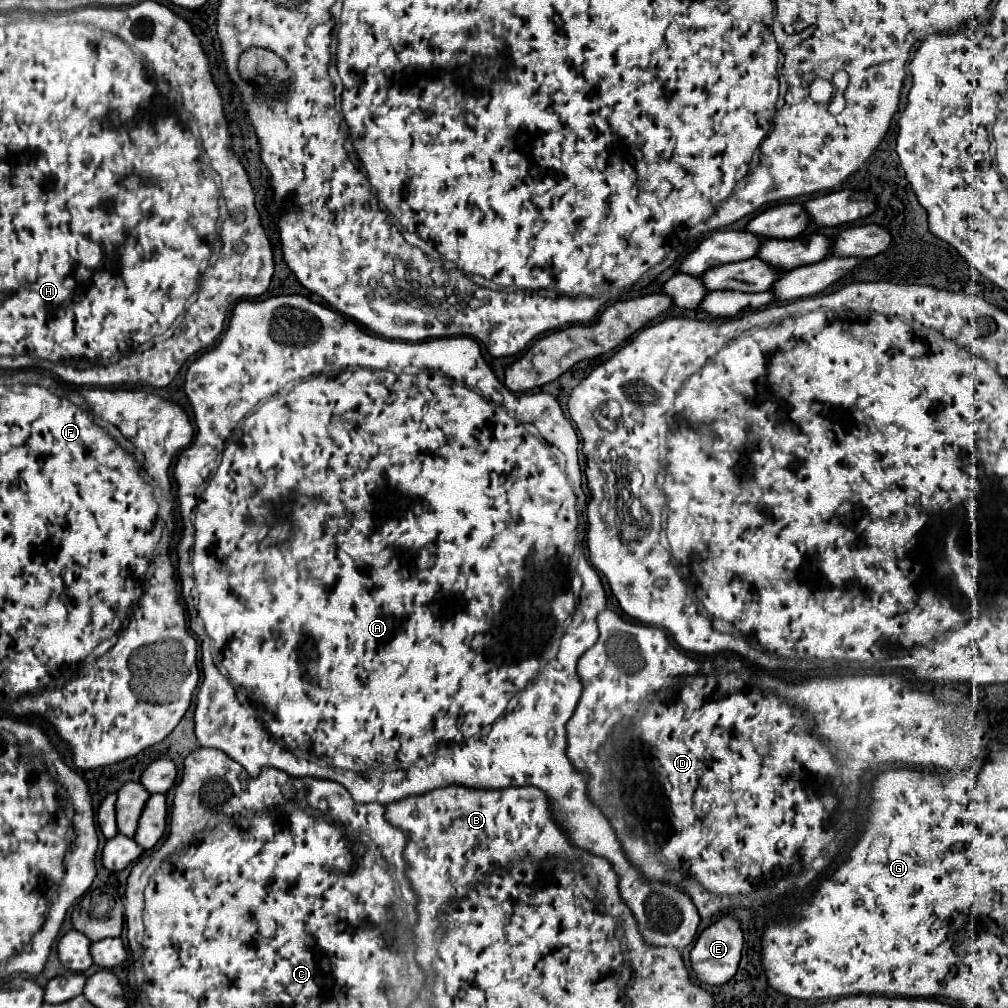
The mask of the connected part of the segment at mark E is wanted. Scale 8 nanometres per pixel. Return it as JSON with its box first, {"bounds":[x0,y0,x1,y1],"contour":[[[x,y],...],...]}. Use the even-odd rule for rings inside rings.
{"bounds":[690,916,744,986],"contour":[[[724,916],[718,922],[710,924],[694,942],[694,948],[690,952],[690,966],[696,972],[698,982],[708,984],[708,986],[722,986],[726,982],[730,982],[738,970],[738,962],[740,962],[740,952],[744,946],[744,938],[742,938],[742,930],[736,918],[732,916]]]}

